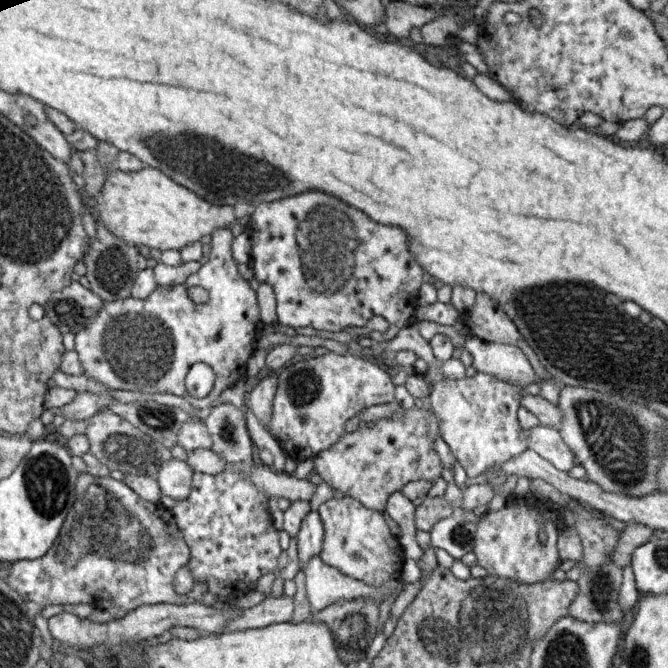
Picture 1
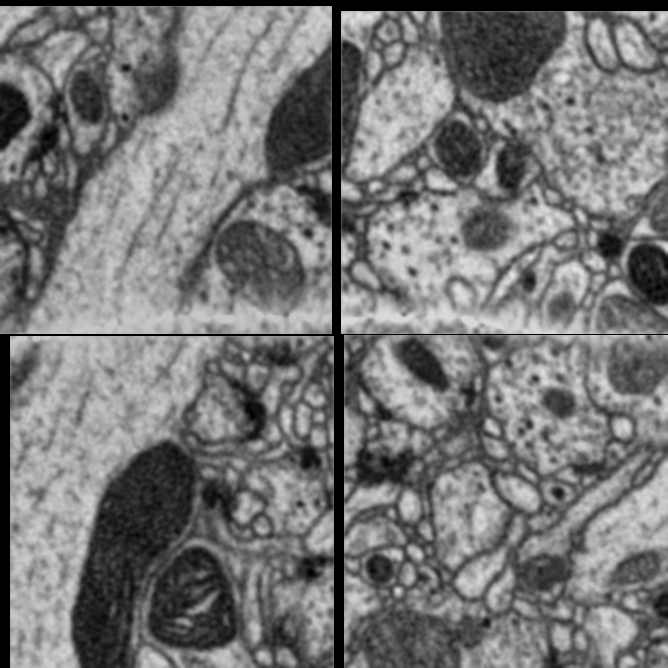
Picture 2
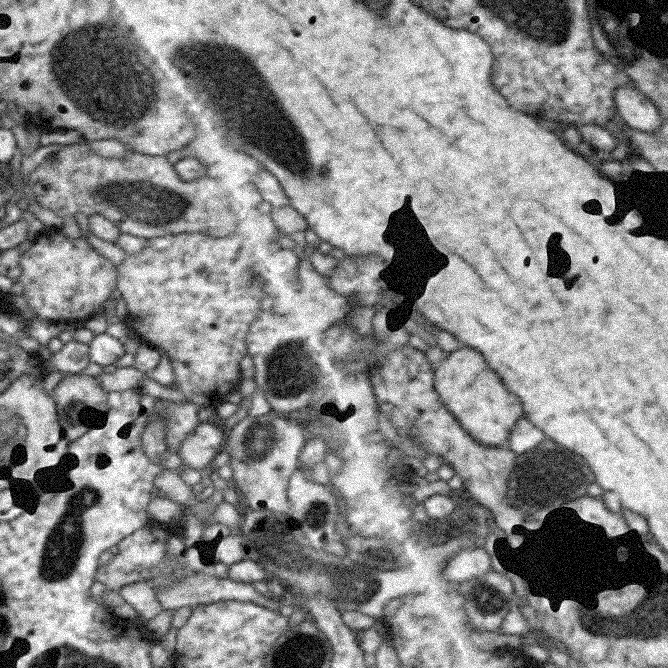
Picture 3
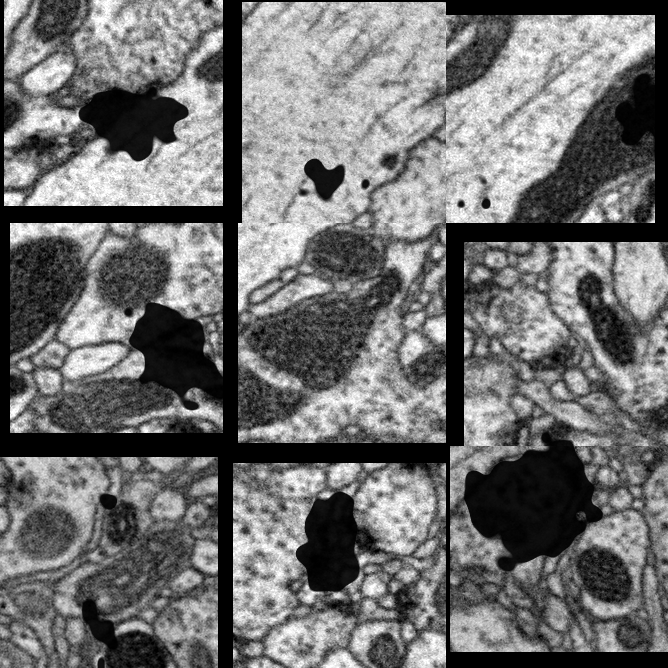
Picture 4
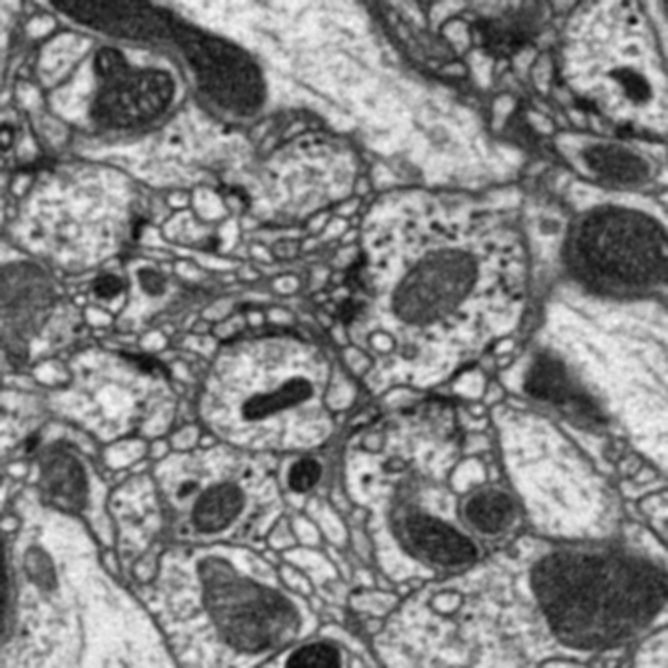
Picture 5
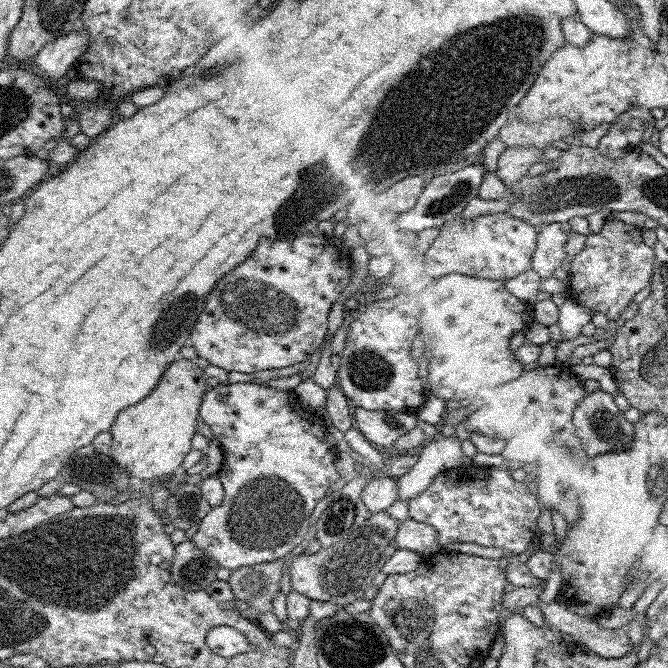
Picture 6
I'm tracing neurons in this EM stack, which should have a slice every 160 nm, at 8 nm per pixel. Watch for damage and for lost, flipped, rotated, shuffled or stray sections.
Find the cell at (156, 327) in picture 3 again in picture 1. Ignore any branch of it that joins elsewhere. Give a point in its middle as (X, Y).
(370, 463)

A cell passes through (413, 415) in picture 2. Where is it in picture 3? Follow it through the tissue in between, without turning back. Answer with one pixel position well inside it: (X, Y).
(292, 363)

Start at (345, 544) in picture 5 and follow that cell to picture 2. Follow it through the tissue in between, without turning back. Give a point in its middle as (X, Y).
(512, 313)

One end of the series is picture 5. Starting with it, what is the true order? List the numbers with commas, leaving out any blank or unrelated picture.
5, 2, 1, 6, 4, 3

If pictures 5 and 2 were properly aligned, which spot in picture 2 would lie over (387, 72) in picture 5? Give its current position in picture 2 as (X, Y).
(86, 355)

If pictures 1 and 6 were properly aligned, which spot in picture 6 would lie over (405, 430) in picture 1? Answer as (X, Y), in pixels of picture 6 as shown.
(452, 315)

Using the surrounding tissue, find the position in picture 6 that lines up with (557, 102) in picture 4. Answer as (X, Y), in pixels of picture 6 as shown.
(352, 94)

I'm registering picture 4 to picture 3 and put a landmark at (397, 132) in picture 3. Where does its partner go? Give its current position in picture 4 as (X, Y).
(477, 152)

